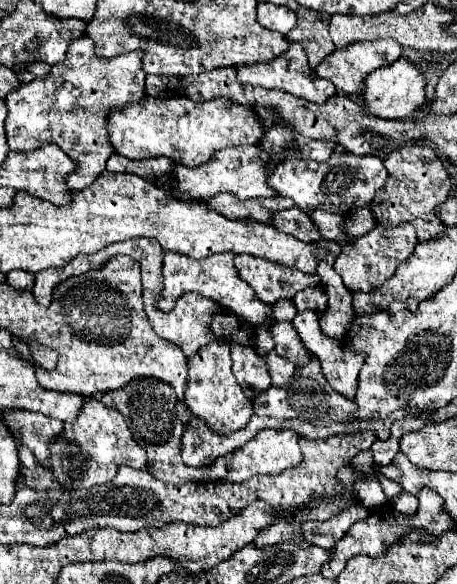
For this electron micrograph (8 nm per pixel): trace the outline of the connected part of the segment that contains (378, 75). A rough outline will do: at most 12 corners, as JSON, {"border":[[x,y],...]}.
{"border":[[400,58],[364,80],[366,114],[408,118],[426,102],[422,72]]}

